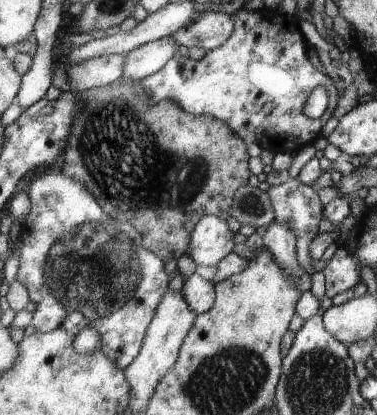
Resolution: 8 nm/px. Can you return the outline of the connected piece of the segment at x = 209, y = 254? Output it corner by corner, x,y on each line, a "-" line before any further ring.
207,215
193,229
188,254
196,265
217,267
222,259
234,251
234,234
226,220

